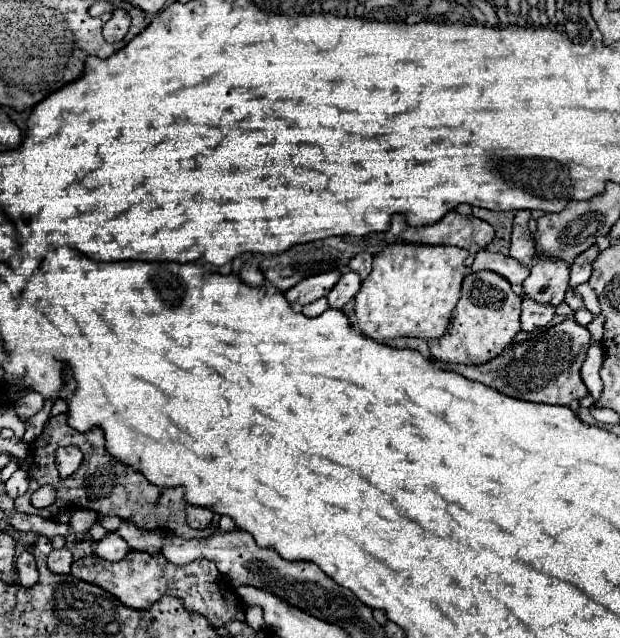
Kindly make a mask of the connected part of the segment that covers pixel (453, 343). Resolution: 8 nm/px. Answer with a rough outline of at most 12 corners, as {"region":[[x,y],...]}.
{"region":[[469,273],[431,357],[485,363],[521,331],[521,297]]}

